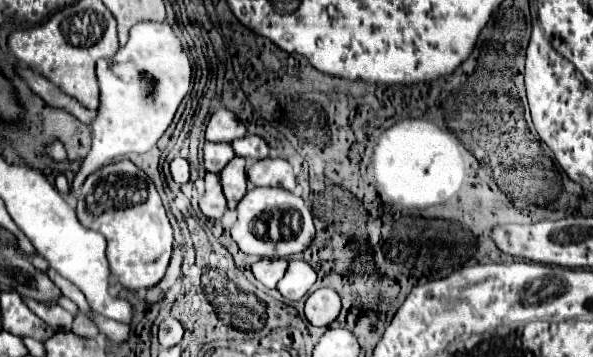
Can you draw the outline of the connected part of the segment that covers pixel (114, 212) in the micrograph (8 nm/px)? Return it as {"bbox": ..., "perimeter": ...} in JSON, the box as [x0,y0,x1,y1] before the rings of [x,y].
{"bbox":[77,160,173,290],"perimeter":[[[117,160],[89,174],[77,200],[81,224],[107,238],[107,260],[111,274],[129,290],[155,286],[169,264],[173,228],[151,178],[131,160]]]}

